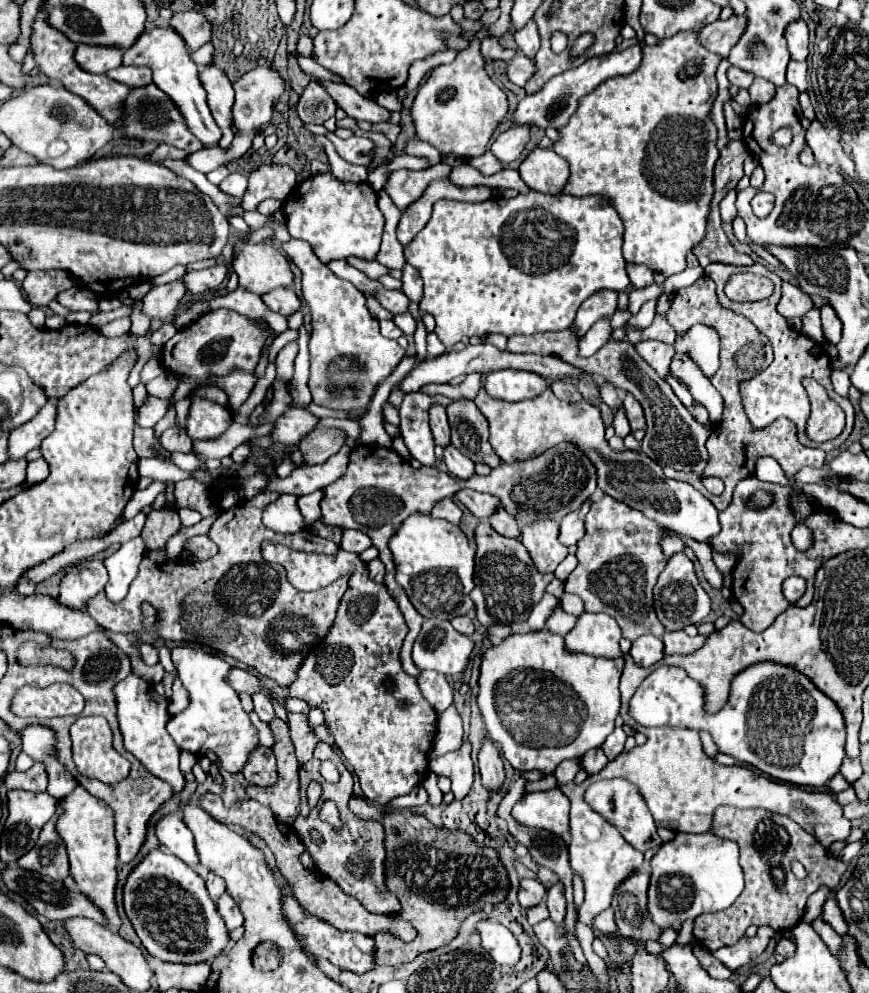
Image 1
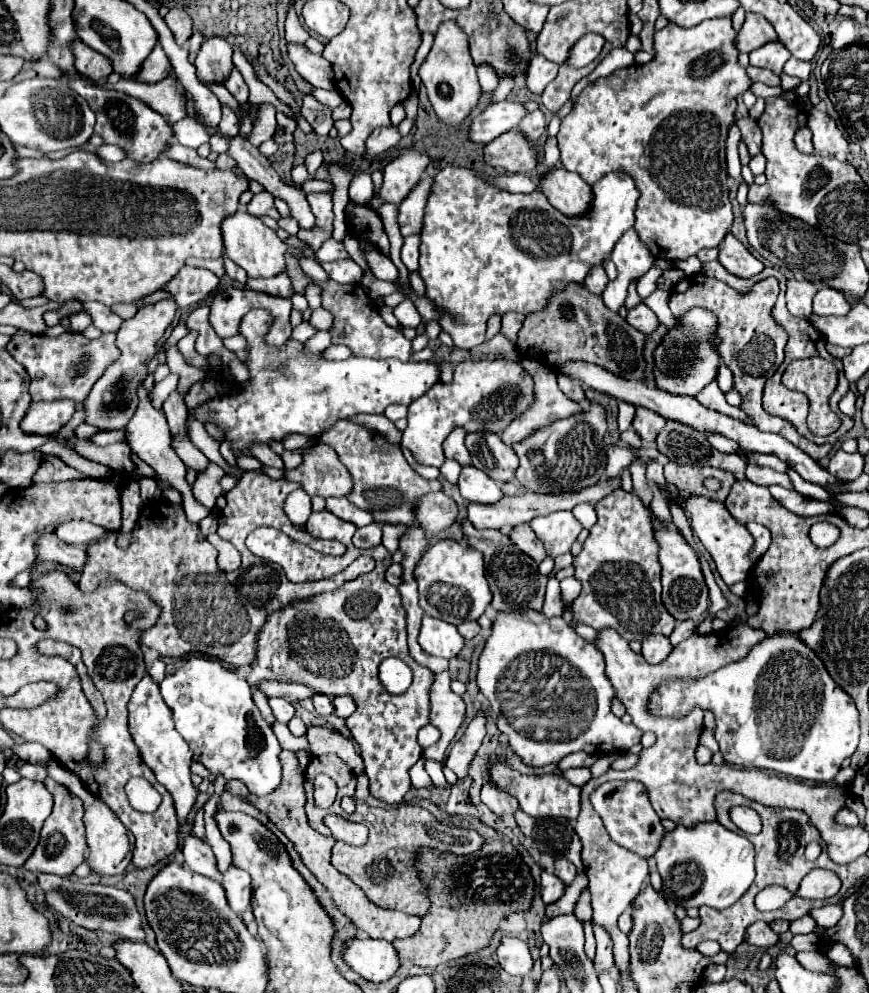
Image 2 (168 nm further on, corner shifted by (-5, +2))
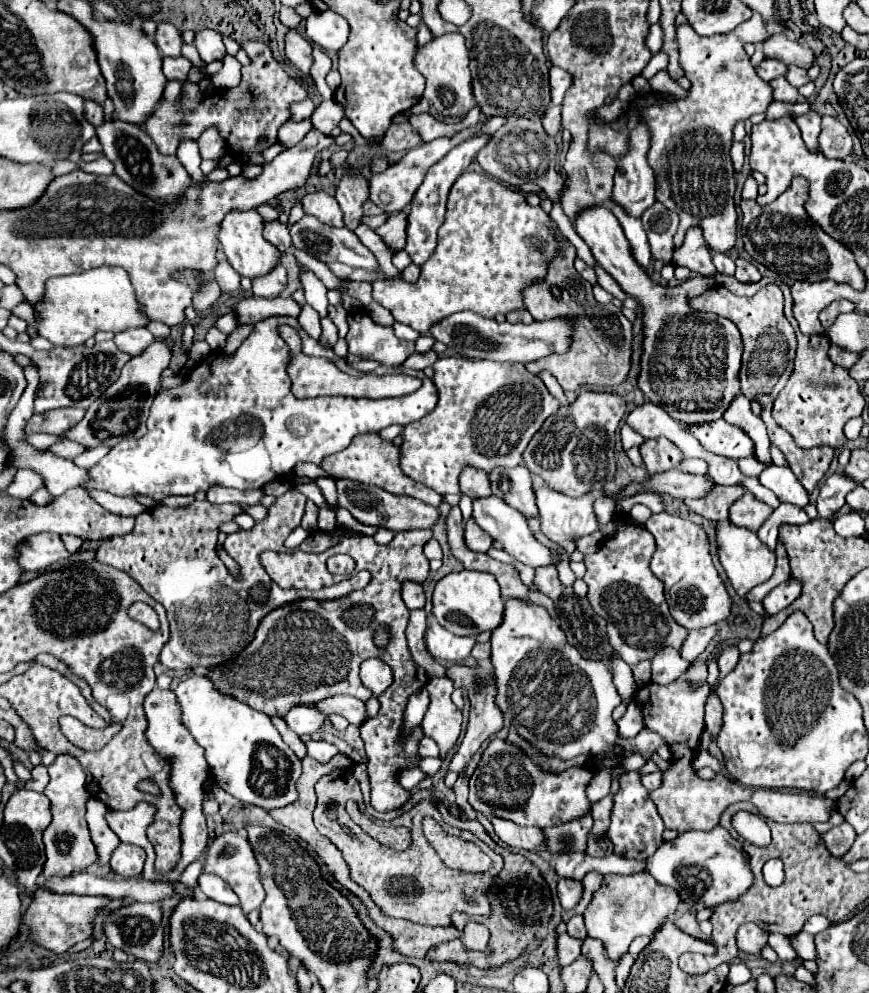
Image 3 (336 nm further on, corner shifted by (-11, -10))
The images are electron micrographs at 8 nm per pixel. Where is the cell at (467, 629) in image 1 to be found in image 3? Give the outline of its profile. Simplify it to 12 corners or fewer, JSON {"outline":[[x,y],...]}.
{"outline":[[475,644],[471,656],[477,662],[489,660],[491,644]]}

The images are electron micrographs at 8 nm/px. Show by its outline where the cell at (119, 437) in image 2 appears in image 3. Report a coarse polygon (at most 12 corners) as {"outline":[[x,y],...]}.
{"outline":[[55,442],[49,452],[75,458],[85,446],[77,442]]}

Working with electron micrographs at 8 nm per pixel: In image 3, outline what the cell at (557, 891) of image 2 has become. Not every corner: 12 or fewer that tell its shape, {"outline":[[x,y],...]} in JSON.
{"outline":[[559,880],[557,892],[563,910],[581,902],[581,880]]}

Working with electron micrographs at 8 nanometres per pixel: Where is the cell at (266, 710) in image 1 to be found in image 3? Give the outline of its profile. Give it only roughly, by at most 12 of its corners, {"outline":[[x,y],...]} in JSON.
{"outline":[[295,706],[287,726],[303,736],[315,734],[327,722],[317,708]]}

